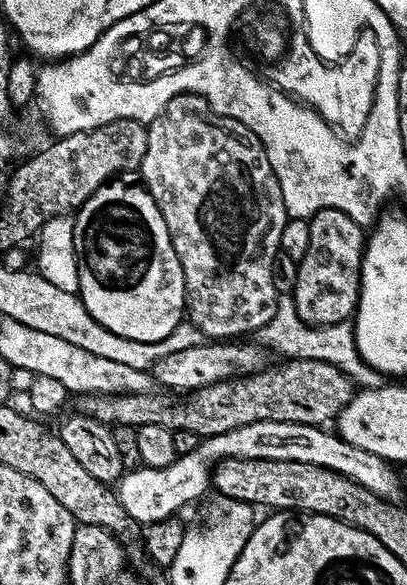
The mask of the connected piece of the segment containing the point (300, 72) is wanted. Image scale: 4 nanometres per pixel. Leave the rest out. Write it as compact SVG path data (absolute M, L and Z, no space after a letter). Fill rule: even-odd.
M298 28L293 34L291 31L286 49L275 63L275 85L305 107L315 110L345 139L355 140L364 131L370 108L376 99L379 63L380 45L373 30L361 29L353 50L340 62L324 62L311 48L306 30Z

